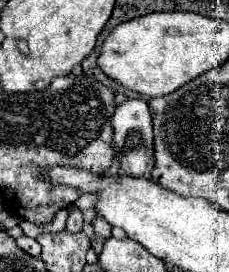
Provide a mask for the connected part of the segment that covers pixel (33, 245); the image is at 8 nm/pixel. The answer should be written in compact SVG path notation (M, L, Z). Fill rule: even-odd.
M21 235L20 238L16 238L16 244L18 244L22 250L26 250L28 254L32 254L32 256L40 256L40 244L38 244L34 238Z

